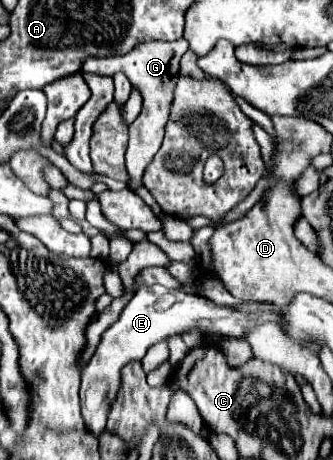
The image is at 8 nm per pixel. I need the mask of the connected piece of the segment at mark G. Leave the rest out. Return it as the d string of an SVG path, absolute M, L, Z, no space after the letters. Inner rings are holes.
M175 40L175 42L145 42L137 44L131 52L123 56L105 56L105 58L87 58L83 60L83 72L97 72L105 76L113 76L115 72L125 72L127 78L135 88L139 88L143 96L143 110L137 116L137 120L129 126L129 146L125 152L127 160L127 172L131 176L129 188L141 186L141 176L145 168L151 164L153 156L161 148L163 140L163 128L167 124L169 116L169 106L173 100L173 88L175 88L175 78L179 70L179 60L187 52L187 40Z

